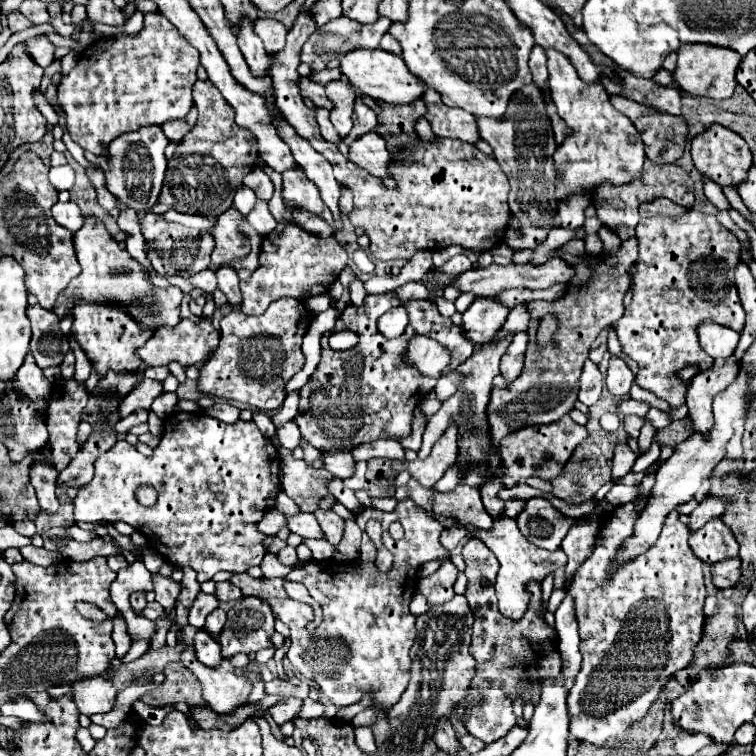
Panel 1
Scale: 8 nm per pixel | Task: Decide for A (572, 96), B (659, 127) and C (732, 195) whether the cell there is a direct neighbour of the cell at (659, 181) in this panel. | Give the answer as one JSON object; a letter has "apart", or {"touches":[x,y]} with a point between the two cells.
{"A":{"touches":[622,184]},"B":{"touches":[657,162]},"C":"apart"}

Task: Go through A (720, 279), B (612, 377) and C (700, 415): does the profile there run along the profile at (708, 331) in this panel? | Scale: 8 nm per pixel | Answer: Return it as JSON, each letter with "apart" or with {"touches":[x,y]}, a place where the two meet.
{"A":{"touches":[715,323]},"B":"apart","C":{"touches":[724,357]}}

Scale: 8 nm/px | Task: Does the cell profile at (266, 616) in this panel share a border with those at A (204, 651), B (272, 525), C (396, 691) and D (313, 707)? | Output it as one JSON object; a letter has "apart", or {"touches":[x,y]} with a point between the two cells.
{"A":{"touches":[220,648]},"B":"apart","C":{"touches":[264,600]},"D":"apart"}

